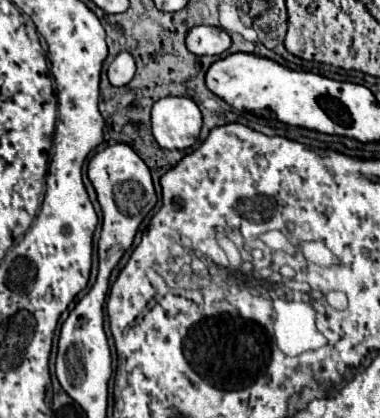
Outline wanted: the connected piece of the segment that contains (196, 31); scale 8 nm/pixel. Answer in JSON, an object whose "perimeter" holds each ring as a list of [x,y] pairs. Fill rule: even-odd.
{"perimeter":[[[193,26],[187,36],[185,36],[185,44],[189,48],[189,52],[197,54],[197,56],[215,56],[225,52],[231,46],[231,38],[223,28],[217,26]]]}

